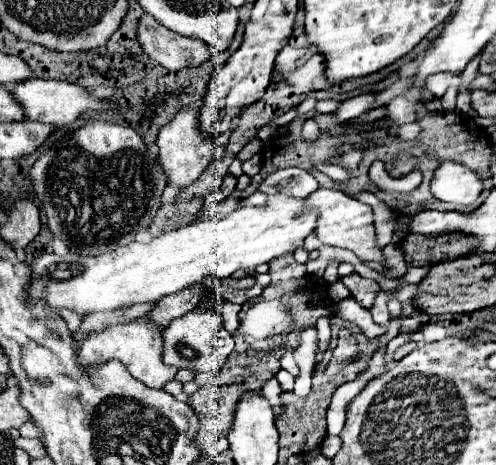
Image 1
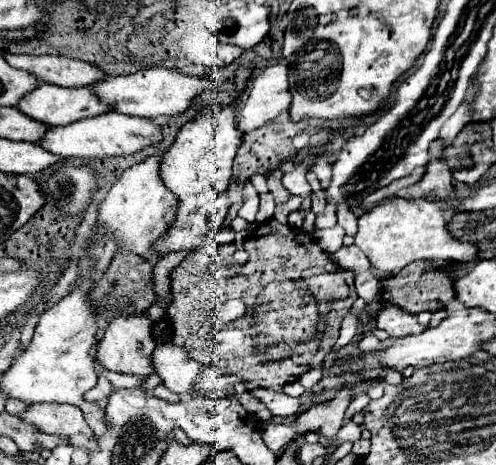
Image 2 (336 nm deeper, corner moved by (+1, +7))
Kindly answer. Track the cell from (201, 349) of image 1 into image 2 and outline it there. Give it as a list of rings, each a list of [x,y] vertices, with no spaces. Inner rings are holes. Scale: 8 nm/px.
[[[163,343],[153,351],[153,369],[161,377],[161,385],[165,385],[171,393],[185,395],[191,391],[201,365],[193,361],[183,347]]]

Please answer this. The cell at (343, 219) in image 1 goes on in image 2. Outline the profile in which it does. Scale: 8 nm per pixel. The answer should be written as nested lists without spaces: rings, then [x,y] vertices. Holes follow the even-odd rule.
[[[385,199],[381,201],[373,211],[365,213],[363,217],[359,217],[359,233],[355,235],[355,245],[367,255],[367,259],[371,261],[371,265],[375,269],[385,271],[389,276],[395,276],[403,267],[407,267],[413,261],[431,261],[431,265],[439,271],[459,271],[465,269],[465,265],[475,263],[477,261],[477,249],[471,243],[461,243],[455,241],[455,237],[451,237],[447,223],[451,221],[451,213],[447,217],[447,213],[439,207],[439,203],[431,201],[431,199]]]

